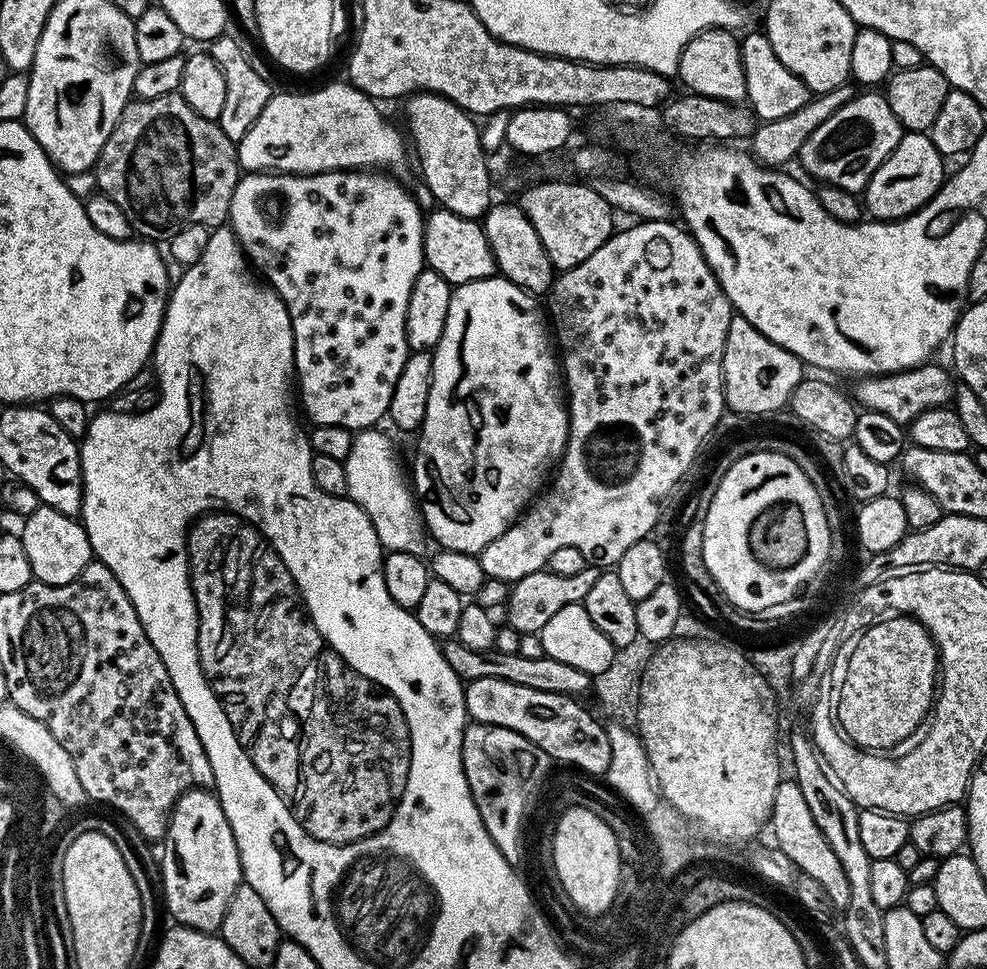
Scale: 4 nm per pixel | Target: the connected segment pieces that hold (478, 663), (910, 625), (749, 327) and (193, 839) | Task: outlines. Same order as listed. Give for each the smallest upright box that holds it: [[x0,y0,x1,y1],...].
[[442,638,594,698],[836,614,939,752],[724,315,806,416],[162,787,242,933]]

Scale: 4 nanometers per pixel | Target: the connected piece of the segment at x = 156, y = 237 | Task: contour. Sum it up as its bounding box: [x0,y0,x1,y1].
[94,92,242,242]

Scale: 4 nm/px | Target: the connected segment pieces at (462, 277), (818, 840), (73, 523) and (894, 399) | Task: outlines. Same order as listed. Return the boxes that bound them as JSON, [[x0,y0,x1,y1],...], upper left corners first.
[[424,207,497,286],[770,781,850,910],[18,506,94,586],[855,362,954,425]]

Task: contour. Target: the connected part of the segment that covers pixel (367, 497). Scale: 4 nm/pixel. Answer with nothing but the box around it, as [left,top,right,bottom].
[343,427,426,557]

